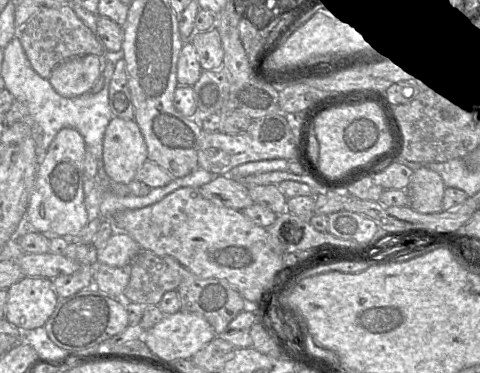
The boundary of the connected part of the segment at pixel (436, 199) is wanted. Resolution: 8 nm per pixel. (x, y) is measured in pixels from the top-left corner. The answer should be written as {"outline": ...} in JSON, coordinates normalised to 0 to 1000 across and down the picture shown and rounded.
{"outline":[[[877,448],[863,458],[848,499],[854,552],[875,571],[921,566],[921,534],[929,499],[921,475],[906,458]]]}

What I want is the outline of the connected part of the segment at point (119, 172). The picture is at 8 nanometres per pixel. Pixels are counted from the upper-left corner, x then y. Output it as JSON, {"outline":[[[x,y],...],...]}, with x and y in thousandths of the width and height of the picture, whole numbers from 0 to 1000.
{"outline":[[[238,314],[215,381],[215,437],[235,491],[269,493],[308,429],[300,362],[279,319]]]}

